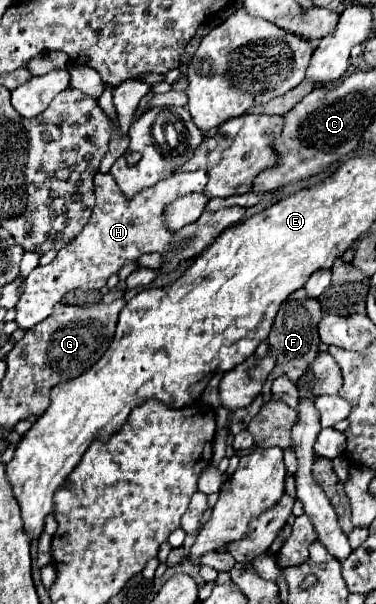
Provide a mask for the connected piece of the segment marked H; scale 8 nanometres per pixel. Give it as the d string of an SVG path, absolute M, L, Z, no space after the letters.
M206 171L174 173L168 179L140 191L134 199L126 199L110 173L96 173L94 191L96 207L94 215L80 231L80 235L62 251L56 259L44 267L36 267L20 287L20 299L16 303L16 323L20 329L32 329L46 319L54 305L72 289L102 289L110 275L114 275L126 259L138 259L144 253L164 253L170 249L174 233L166 227L166 215L162 213L172 201L190 193L202 193L206 187Z

